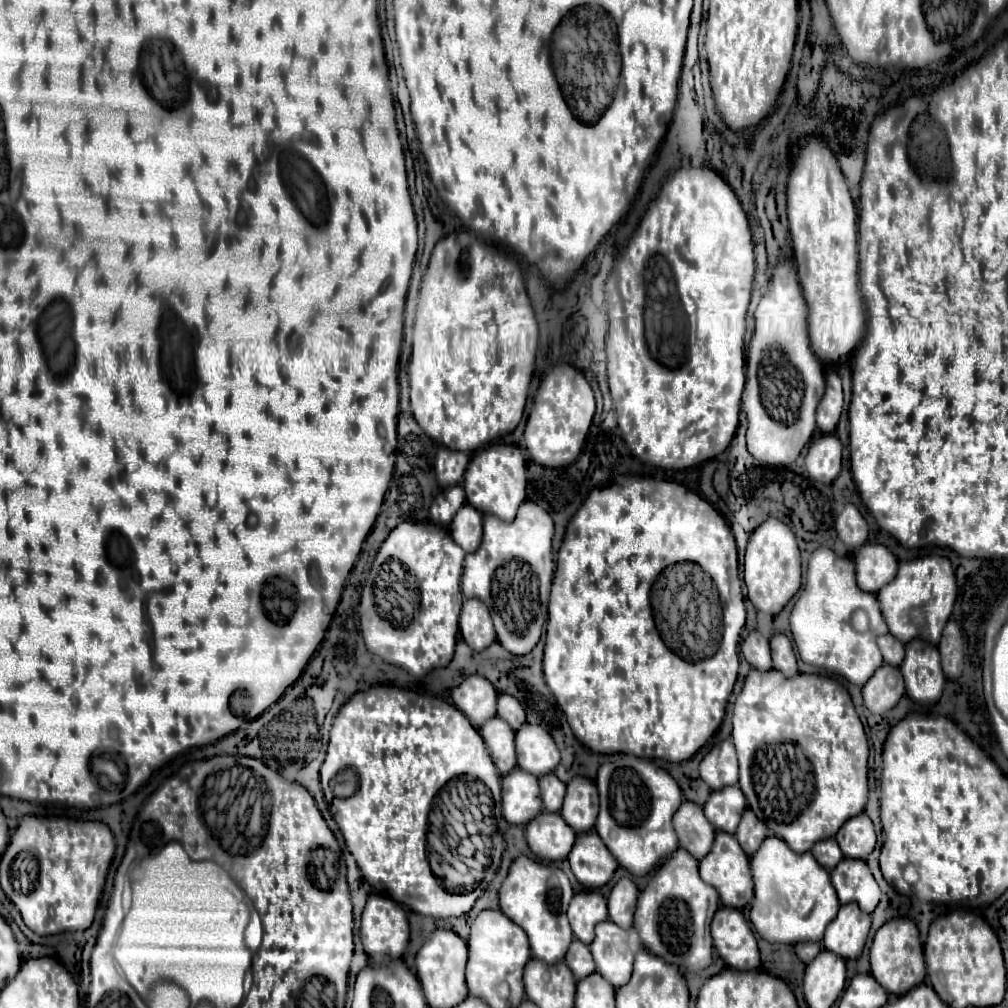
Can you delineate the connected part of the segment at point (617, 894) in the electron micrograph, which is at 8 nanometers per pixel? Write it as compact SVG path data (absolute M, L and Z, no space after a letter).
M629 877L619 879L617 885L611 889L609 919L623 929L633 927L633 909L637 905L637 893L639 893L639 889Z

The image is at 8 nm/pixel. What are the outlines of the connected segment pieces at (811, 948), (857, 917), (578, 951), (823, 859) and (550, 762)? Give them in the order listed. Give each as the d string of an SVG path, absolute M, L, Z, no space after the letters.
M797 943L795 945L795 953L799 955L799 959L803 963L813 961L813 957L817 957L819 951L821 951L821 945L819 943Z
M857 903L841 905L837 917L827 925L823 947L843 959L857 959L865 947L871 929L871 915L863 913Z
M577 939L571 941L569 951L565 955L565 963L573 971L575 979L583 979L583 977L587 977L589 973L595 971L595 961L593 961L593 955L591 955L589 947L585 943L577 941Z
M835 837L817 841L817 845L813 845L811 853L813 853L813 857L817 859L817 863L819 863L821 867L825 867L827 871L831 871L831 869L843 859L843 853L841 853Z
M521 725L515 733L515 747L517 765L535 777L551 773L559 763L559 749L553 737L539 725Z

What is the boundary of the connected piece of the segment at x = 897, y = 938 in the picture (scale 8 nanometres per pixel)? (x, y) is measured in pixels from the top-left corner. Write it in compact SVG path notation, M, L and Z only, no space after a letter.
M893 919L887 921L873 937L871 945L871 975L877 983L895 995L903 995L909 989L921 985L925 981L925 961L923 961L923 945L919 939L919 931L915 921L911 919Z

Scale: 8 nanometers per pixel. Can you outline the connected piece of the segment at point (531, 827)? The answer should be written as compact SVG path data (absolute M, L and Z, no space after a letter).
M541 811L529 825L525 825L525 839L531 851L543 859L565 859L575 841L575 831L565 825L559 813Z

